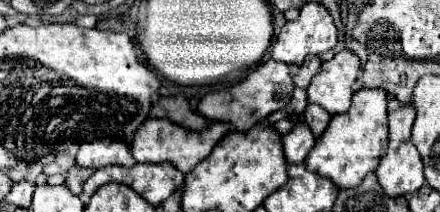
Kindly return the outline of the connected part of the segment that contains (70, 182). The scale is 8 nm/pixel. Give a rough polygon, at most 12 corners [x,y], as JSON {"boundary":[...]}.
{"boundary":[[73,167],[67,171],[65,185],[81,195],[83,183],[93,169]]}

